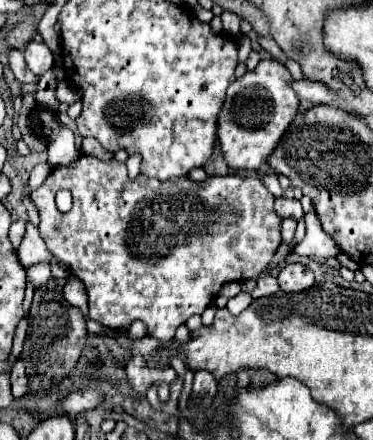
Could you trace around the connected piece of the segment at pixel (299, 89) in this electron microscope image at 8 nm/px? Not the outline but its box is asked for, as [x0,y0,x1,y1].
[293,79,335,103]

